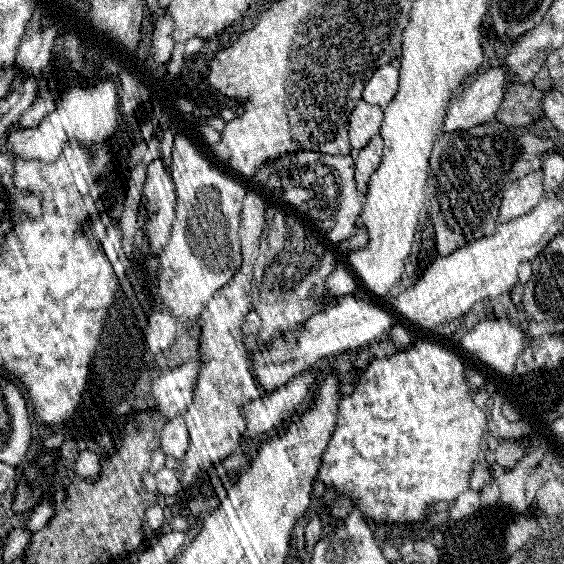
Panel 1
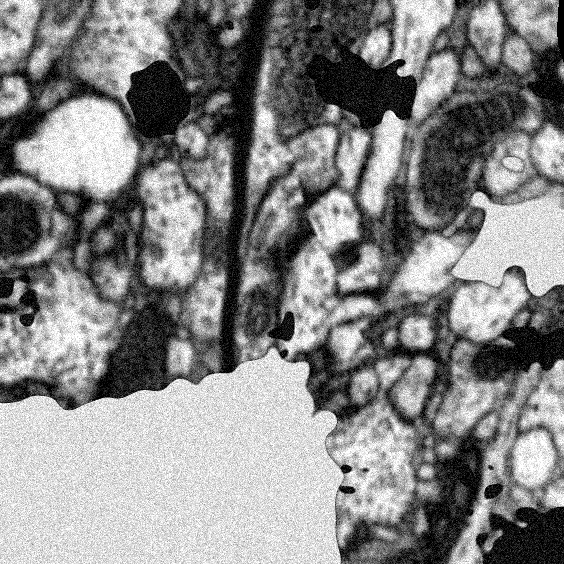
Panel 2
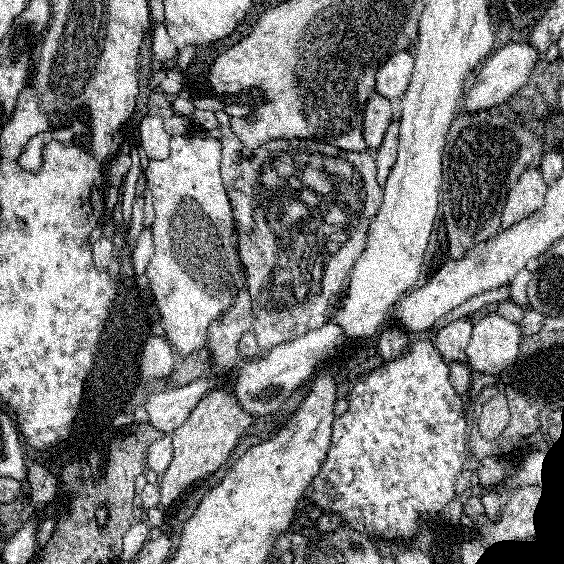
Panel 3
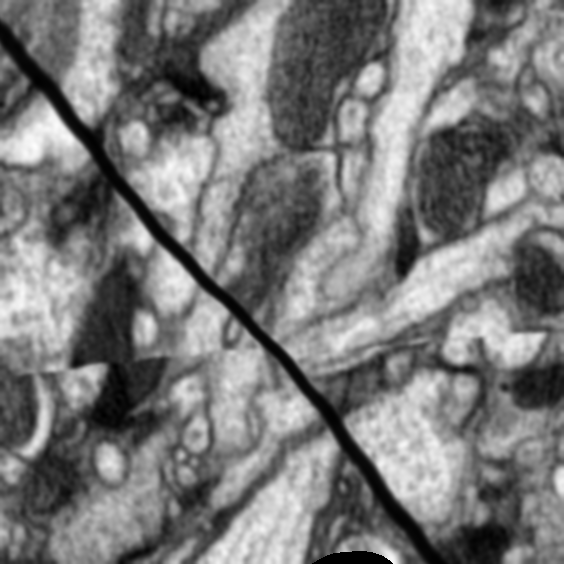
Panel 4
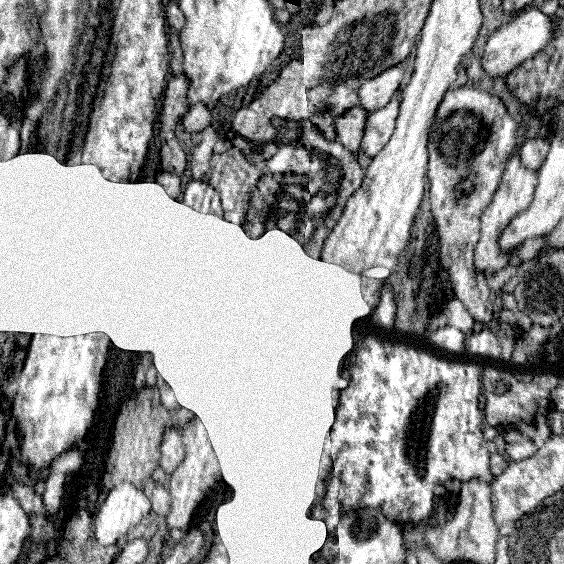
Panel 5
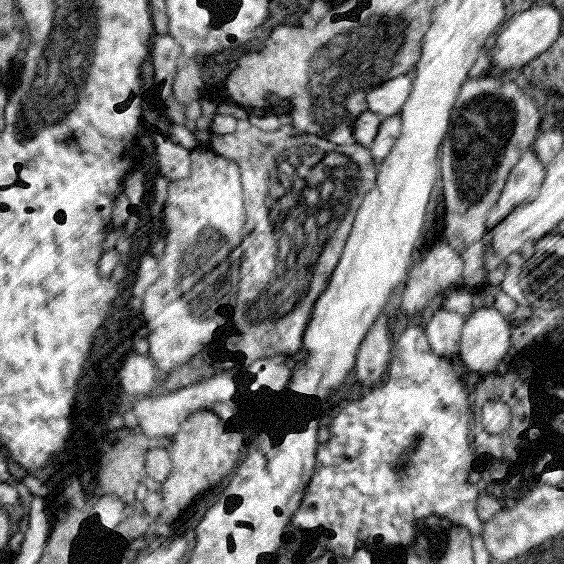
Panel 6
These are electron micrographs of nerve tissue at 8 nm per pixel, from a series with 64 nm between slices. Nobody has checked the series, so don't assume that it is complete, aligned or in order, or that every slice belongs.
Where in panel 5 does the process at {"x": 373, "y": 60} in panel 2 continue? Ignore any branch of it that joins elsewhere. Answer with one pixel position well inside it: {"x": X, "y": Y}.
{"x": 376, "y": 93}

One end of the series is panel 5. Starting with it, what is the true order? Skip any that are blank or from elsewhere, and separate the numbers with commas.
5, 6, 3, 1, 4, 2

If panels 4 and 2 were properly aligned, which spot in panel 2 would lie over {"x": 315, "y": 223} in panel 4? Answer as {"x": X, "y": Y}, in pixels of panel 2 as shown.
{"x": 311, "y": 203}

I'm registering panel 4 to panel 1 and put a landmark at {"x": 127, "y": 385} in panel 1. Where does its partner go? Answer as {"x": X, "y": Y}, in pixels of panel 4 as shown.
{"x": 149, "y": 383}

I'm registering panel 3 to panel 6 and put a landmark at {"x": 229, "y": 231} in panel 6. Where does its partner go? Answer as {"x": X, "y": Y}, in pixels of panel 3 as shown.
{"x": 212, "y": 209}

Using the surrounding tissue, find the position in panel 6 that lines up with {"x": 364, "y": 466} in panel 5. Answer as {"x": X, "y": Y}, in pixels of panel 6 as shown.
{"x": 342, "y": 515}

